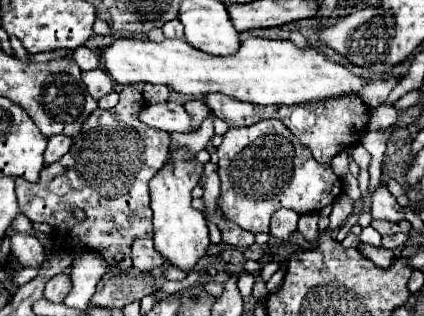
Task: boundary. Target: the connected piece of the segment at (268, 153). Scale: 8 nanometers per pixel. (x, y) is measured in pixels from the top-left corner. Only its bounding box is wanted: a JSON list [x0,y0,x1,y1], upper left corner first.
[218,120,342,234]

